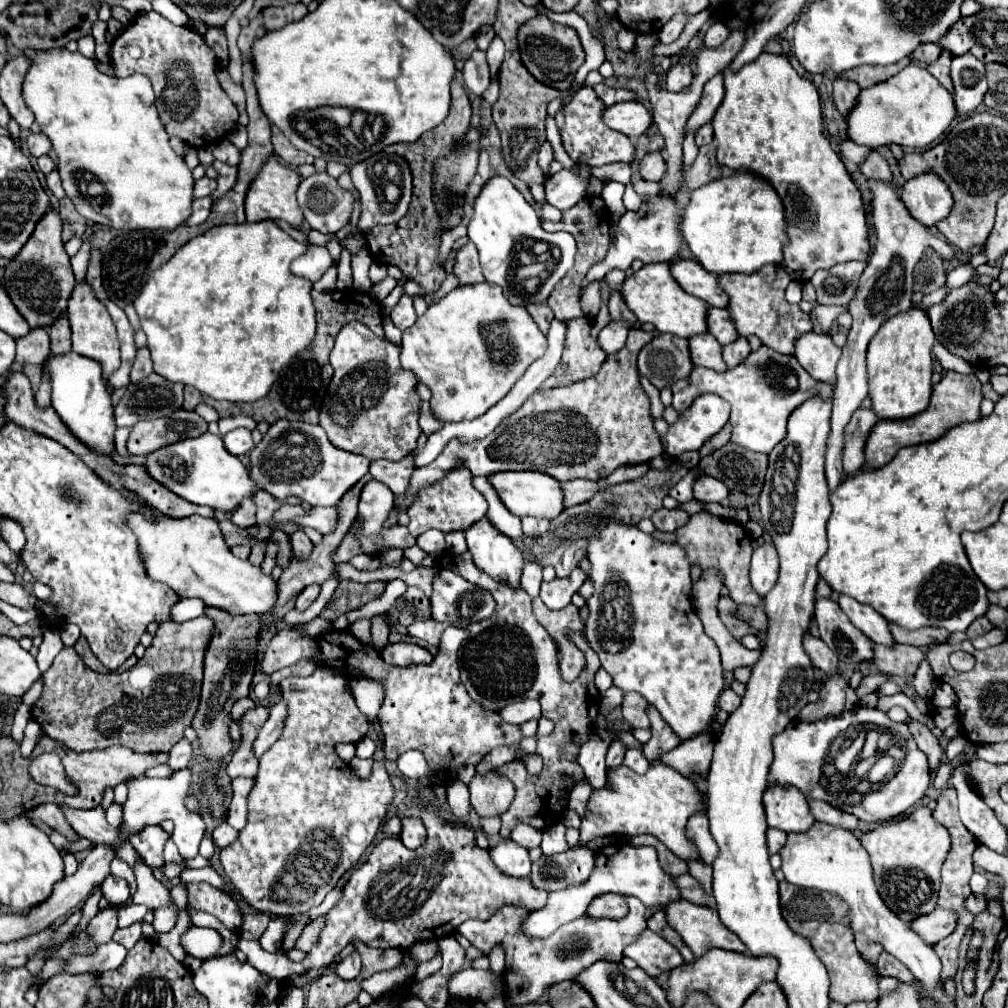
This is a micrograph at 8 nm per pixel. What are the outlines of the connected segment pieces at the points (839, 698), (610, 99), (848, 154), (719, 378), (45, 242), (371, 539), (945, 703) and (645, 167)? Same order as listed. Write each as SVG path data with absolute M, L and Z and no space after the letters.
M835 673L829 675L823 689L821 689L821 697L817 703L809 703L801 713L799 719L803 721L817 721L817 719L825 719L831 715L839 715L845 709L845 689L847 689L847 679L843 673Z
M599 83L599 85L593 85L597 97L605 103L605 105L613 105L613 103L619 103L619 101L625 101L625 99L635 99L635 95L627 89L627 97L625 97L625 89L619 89L619 87L609 87L605 83Z
M843 141L843 145L841 145L841 153L843 153L843 157L847 159L847 161L851 161L853 165L861 165L867 157L869 157L869 153L871 153L871 149L869 147L861 147L861 145L857 145L857 143L853 143L853 141Z
M767 345L751 351L749 357L741 361L741 365L723 373L715 373L707 367L693 367L691 375L675 381L671 389L673 407L677 409L677 413L689 409L691 401L695 401L699 393L719 393L719 397L723 397L731 405L731 441L759 453L769 453L787 435L787 417L797 405L817 393L822 399L830 399L834 394L832 385L821 381L819 383L811 375L807 375L807 371L795 357L775 353L775 349L767 349Z
M47 209L47 215L43 215L37 221L35 233L31 233L29 241L23 245L23 249L17 253L17 257L5 267L5 279L3 285L19 309L19 313L27 319L27 323L35 327L51 325L67 307L67 301L75 287L73 269L69 263L69 257L63 249L61 241L61 217L55 209Z
M373 479L363 487L359 501L361 529L355 533L361 545L361 553L375 557L391 547L407 549L415 545L417 539L407 531L407 527L383 525L383 521L387 521L393 507L395 507L395 495L391 493L391 489L387 489L387 485Z
M939 683L931 701L937 707L957 707L957 695L951 689L951 685L947 685L947 683Z
M651 151L639 161L639 173L645 181L661 181L661 177L665 175L665 169L667 169L667 163L663 161L659 151Z

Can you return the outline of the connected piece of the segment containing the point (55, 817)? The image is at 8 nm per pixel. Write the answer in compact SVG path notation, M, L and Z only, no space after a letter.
M53 803L39 805L39 807L31 809L31 811L27 813L27 817L39 819L39 821L47 823L49 827L53 827L55 831L59 831L61 835L65 835L65 837L71 839L71 841L77 839L77 833L71 829L71 825L67 825L67 821L63 821L63 809L59 809L59 805L53 805Z

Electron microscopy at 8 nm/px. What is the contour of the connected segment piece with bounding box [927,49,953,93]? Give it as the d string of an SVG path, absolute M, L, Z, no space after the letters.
M941 51L939 55L939 61L933 61L931 65L927 65L927 71L945 87L953 93L953 85L951 85L951 77L949 77L949 65L951 65L951 53L949 51Z

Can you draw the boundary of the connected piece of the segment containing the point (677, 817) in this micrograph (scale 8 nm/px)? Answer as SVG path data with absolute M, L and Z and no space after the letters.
M653 763L645 775L635 773L627 765L619 765L607 773L607 783L603 789L593 789L587 801L585 817L581 819L581 845L601 835L655 835L663 845L667 845L679 859L699 859L695 847L685 837L687 819L703 809L701 791L687 781L675 769Z

